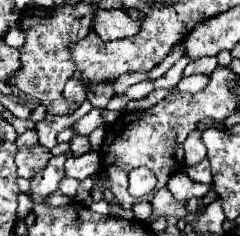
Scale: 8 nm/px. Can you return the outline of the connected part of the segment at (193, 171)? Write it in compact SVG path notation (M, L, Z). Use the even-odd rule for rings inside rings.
M205 158L199 166L189 166L189 168L187 168L187 176L189 176L193 182L213 182L209 160Z

